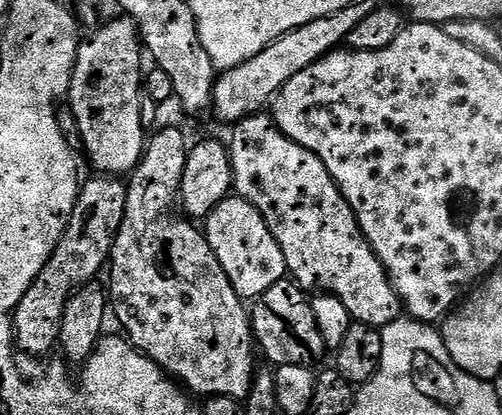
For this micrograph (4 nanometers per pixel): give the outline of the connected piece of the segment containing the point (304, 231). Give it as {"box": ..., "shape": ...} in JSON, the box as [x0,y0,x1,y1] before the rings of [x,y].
{"box":[226,112,401,328],"shape":[[[261,112],[244,118],[231,130],[232,139],[227,139],[226,145],[232,161],[235,193],[262,212],[262,220],[266,220],[274,240],[278,240],[278,248],[282,248],[282,256],[286,256],[288,274],[296,285],[308,292],[338,296],[338,300],[346,304],[346,312],[350,312],[355,321],[367,326],[383,328],[401,317],[400,298],[394,292],[388,273],[384,271],[374,248],[370,248],[350,204],[334,184],[330,172],[326,172],[326,164],[322,164],[314,152],[302,148],[302,144],[290,140],[281,132],[271,113]]]}

